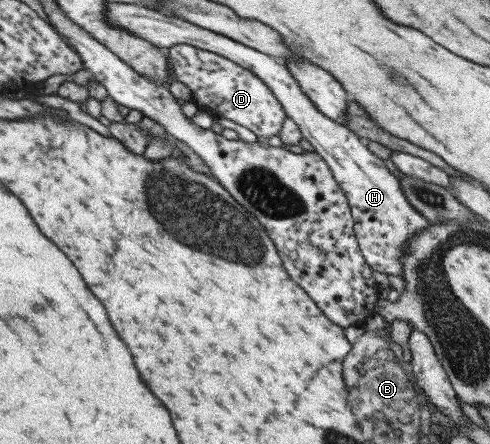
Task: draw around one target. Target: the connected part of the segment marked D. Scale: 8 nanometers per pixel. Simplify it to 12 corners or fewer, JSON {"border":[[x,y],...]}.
{"border":[[164,50],[193,103],[262,140],[286,115],[265,83],[213,51]]}

